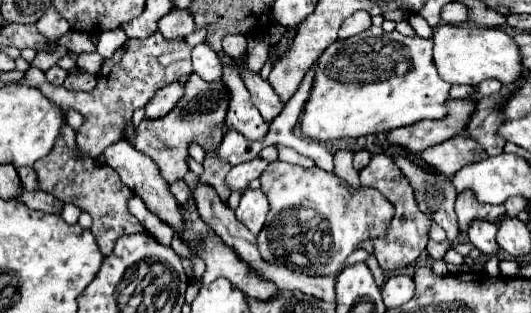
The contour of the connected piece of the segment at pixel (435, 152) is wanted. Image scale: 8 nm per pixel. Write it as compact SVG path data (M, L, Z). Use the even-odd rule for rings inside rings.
M456 136L454 140L446 140L442 144L430 146L418 156L446 176L454 176L454 172L458 172L464 164L472 164L476 160L488 158L484 148L480 148L476 140L468 140L468 136Z

